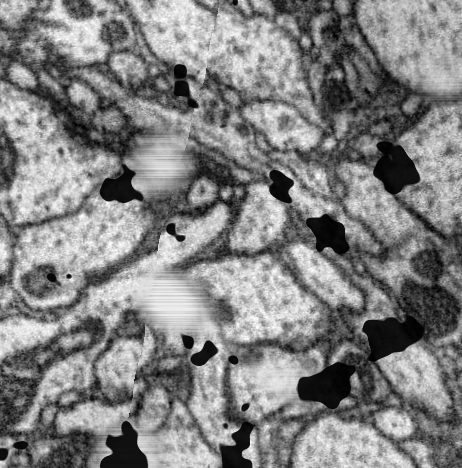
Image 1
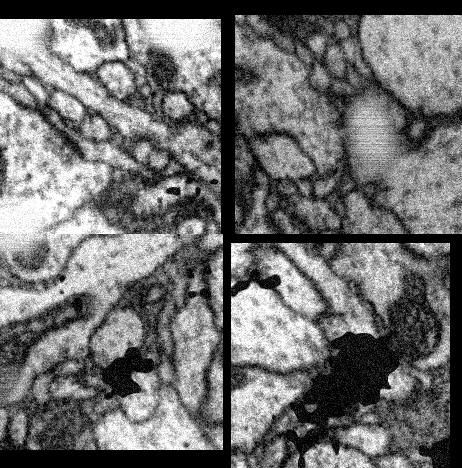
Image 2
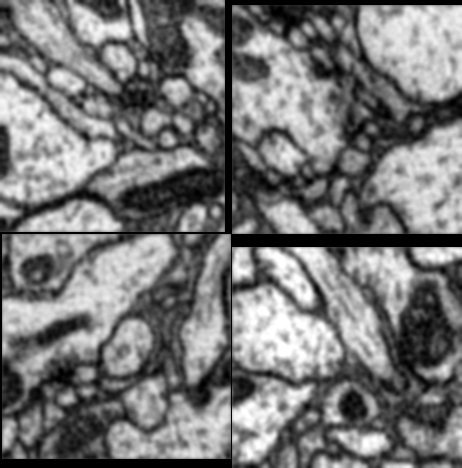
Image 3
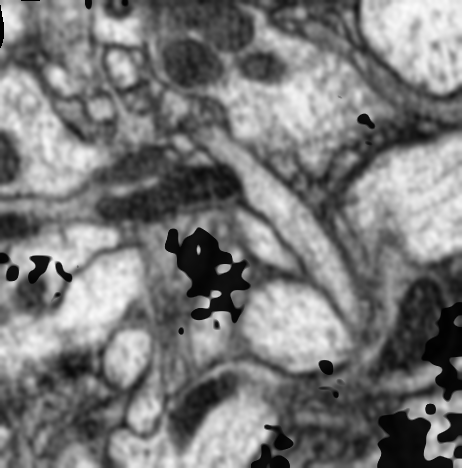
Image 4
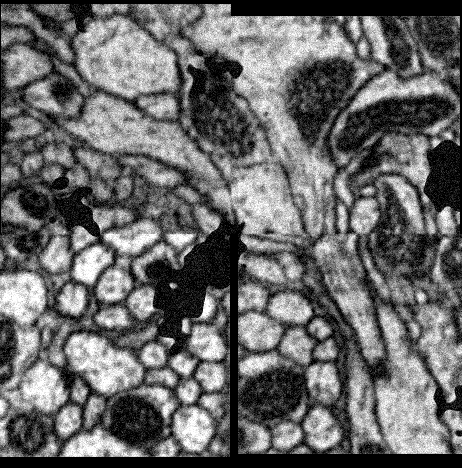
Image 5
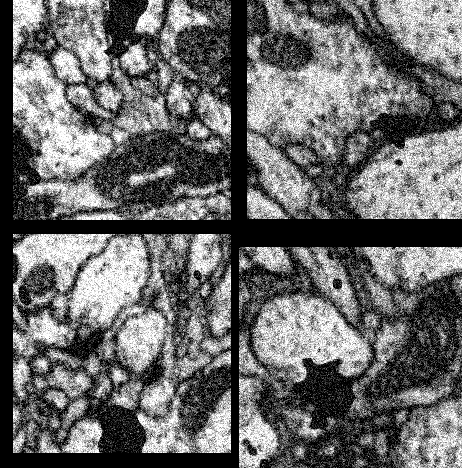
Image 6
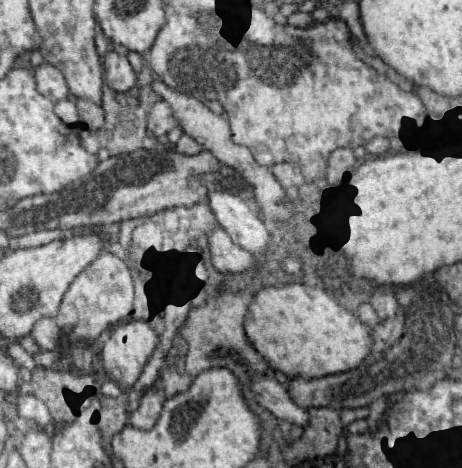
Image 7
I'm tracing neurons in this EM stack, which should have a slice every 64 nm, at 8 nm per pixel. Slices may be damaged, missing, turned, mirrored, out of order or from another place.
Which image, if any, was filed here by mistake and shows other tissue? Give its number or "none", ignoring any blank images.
5

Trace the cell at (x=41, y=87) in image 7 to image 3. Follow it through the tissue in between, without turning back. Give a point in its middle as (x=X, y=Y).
(x=70, y=84)

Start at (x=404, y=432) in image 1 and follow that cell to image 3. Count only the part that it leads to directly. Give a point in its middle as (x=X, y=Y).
(x=363, y=442)

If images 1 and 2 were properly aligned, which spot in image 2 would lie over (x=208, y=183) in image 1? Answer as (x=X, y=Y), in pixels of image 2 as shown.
(x=195, y=212)

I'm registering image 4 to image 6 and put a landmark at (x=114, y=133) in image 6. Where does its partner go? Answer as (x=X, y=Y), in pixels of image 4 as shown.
(x=102, y=147)

